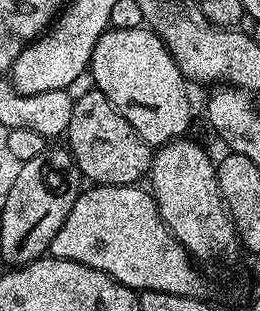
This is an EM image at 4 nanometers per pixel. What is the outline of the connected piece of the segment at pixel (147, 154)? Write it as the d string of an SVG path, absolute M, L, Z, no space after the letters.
M93 89L89 93L81 93L81 97L74 100L73 114L69 116L69 129L65 136L65 146L75 159L80 176L84 180L91 179L87 181L92 184L105 187L129 187L138 184L139 178L142 175L144 178L151 170L152 148L148 147L146 141L135 132L133 125L129 125L129 121L125 121L121 113L117 113L117 109L109 101L109 97L105 97L105 93Z

